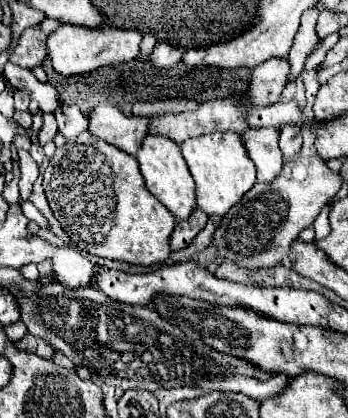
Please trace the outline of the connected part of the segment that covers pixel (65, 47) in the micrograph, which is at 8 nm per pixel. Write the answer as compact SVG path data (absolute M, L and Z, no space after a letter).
M62 24L58 30L54 30L48 36L48 54L50 54L52 66L58 74L64 74L64 76L86 74L88 70L96 70L100 66L130 62L130 60L138 58L140 40L142 40L142 34L136 30L120 30L114 26L86 28L86 26Z

